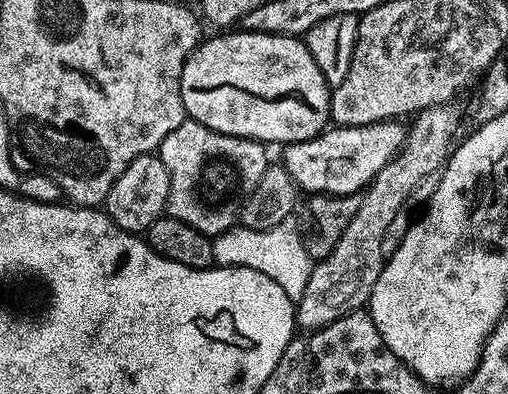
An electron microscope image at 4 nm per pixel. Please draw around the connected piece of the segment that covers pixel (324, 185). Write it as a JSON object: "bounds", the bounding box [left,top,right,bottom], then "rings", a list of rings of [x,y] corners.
{"bounds":[282,119,409,196],"rings":[[[399,119],[366,126],[329,127],[320,135],[297,144],[283,145],[282,163],[297,189],[304,194],[351,196],[369,187],[372,179],[404,148],[409,129]]]}

